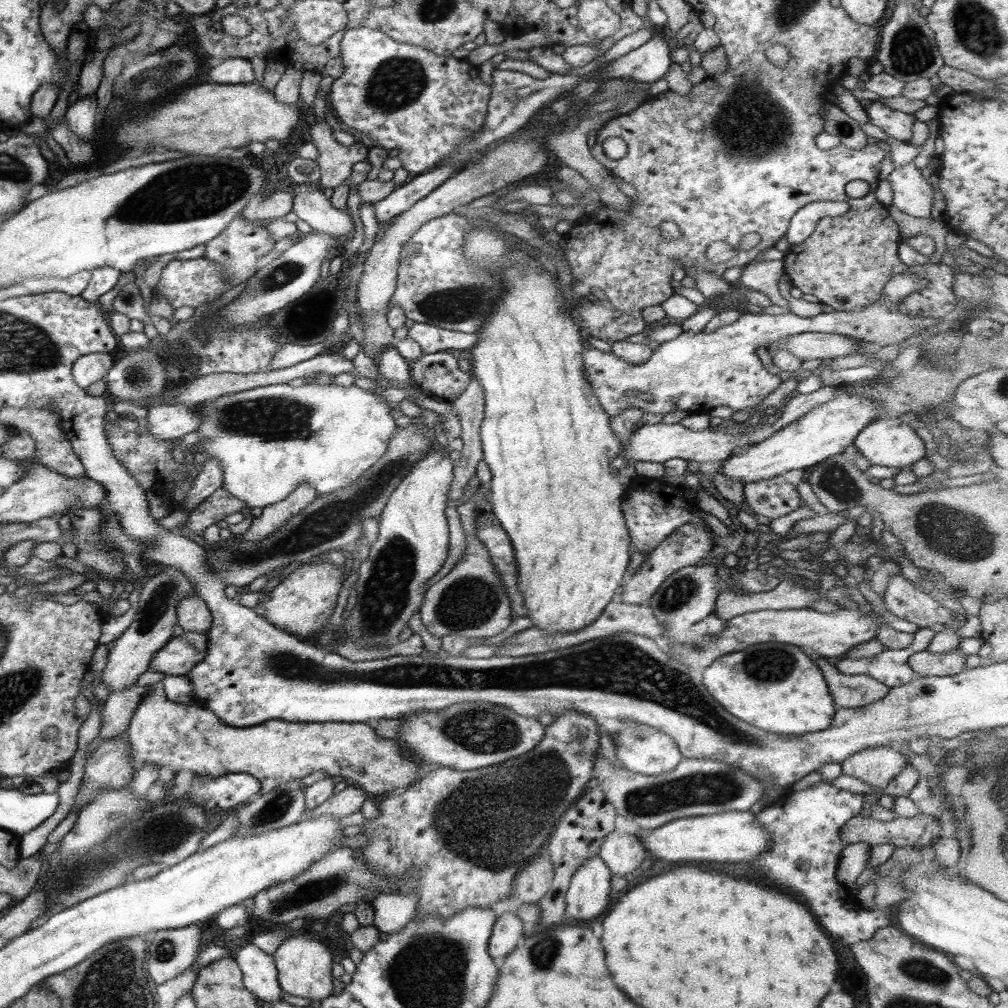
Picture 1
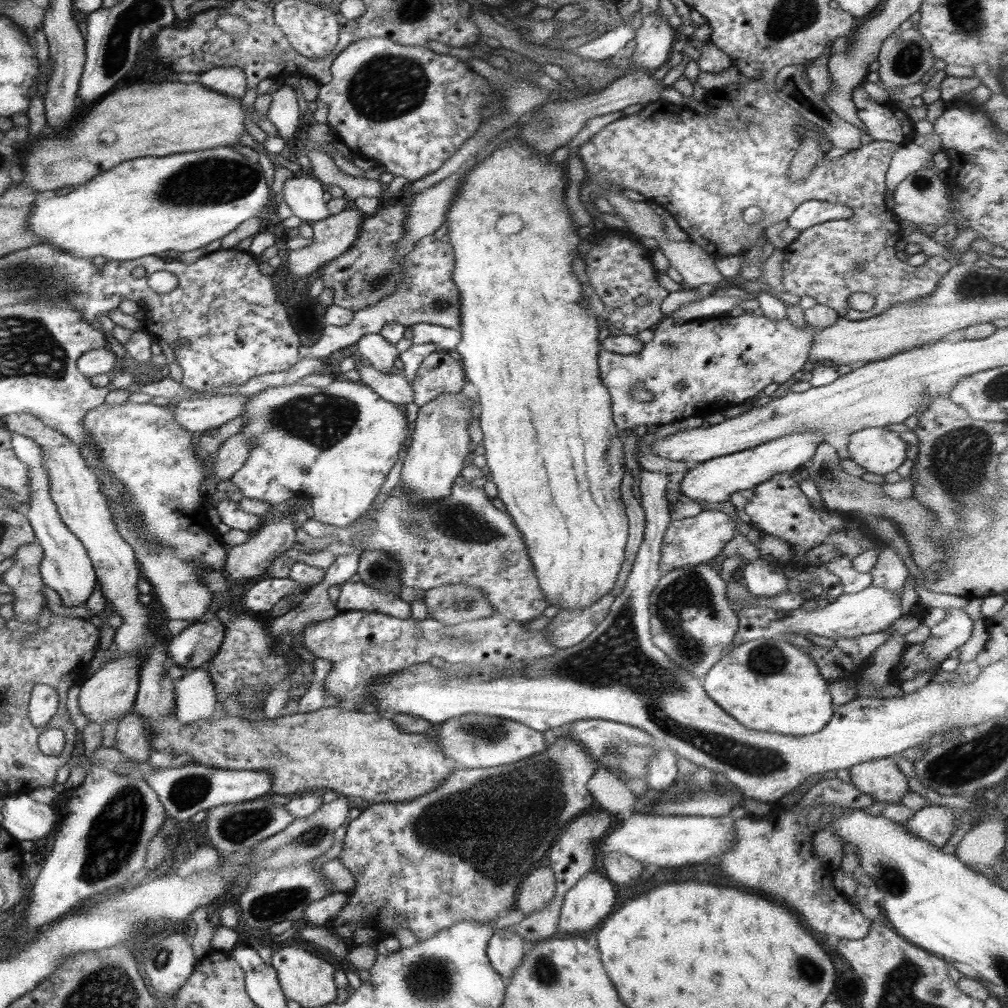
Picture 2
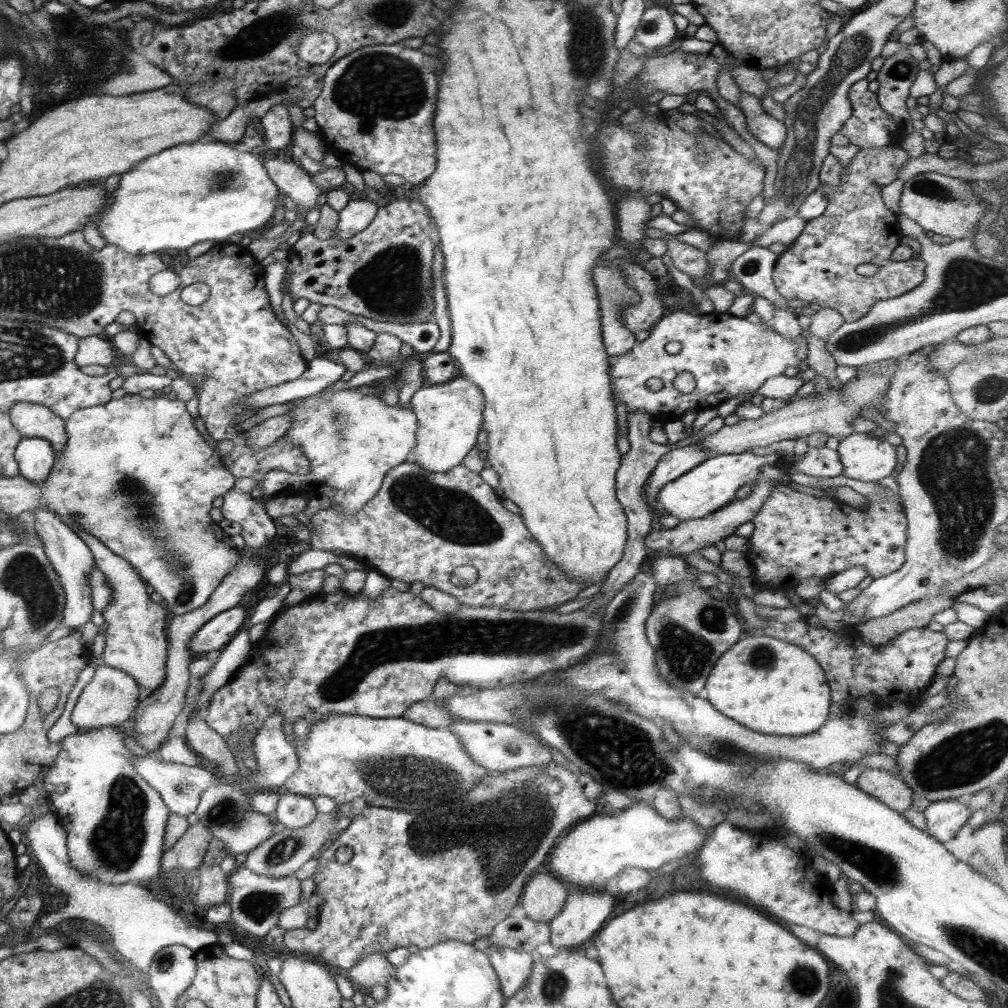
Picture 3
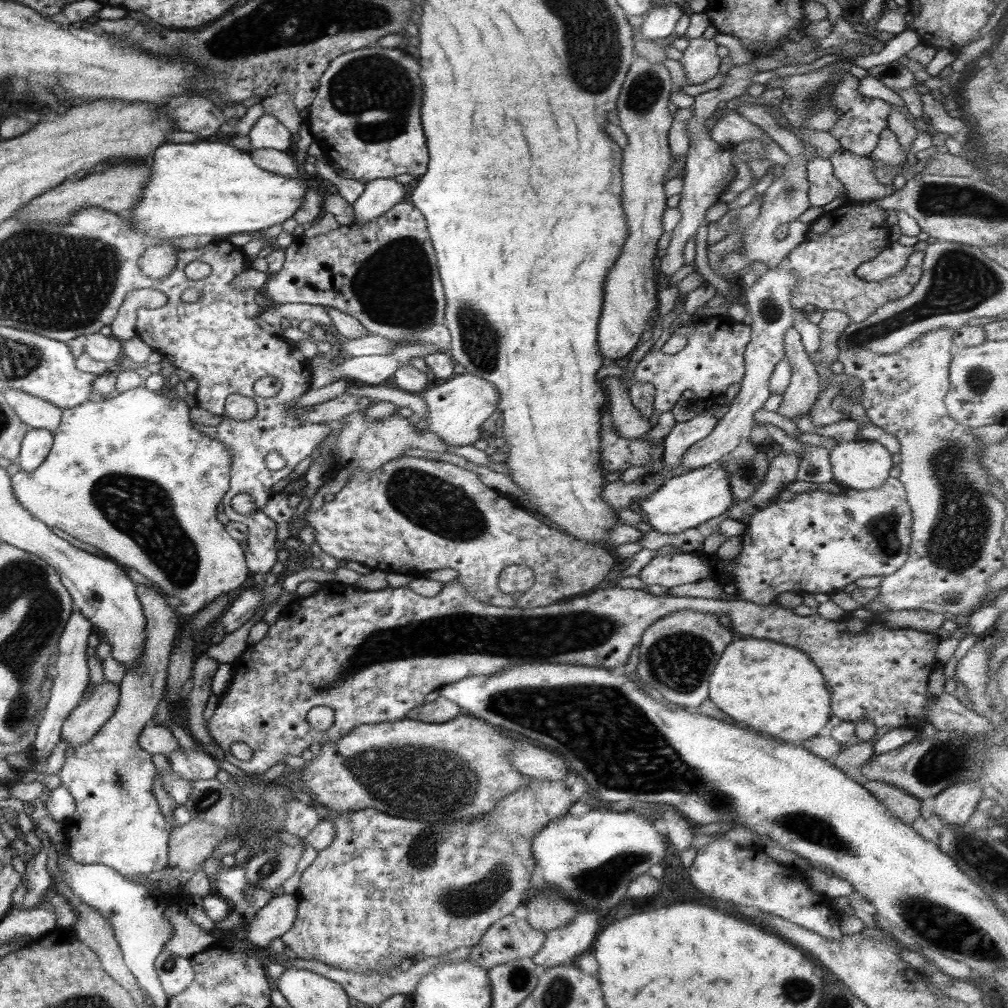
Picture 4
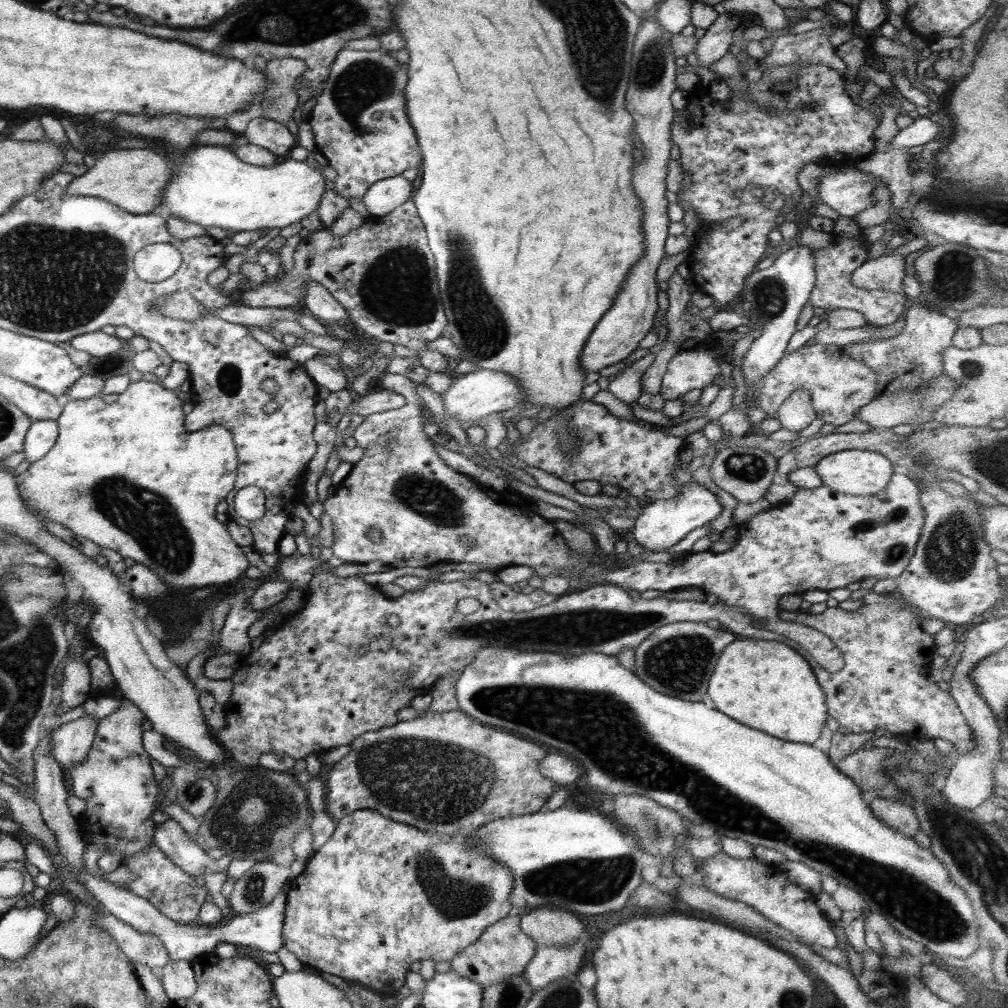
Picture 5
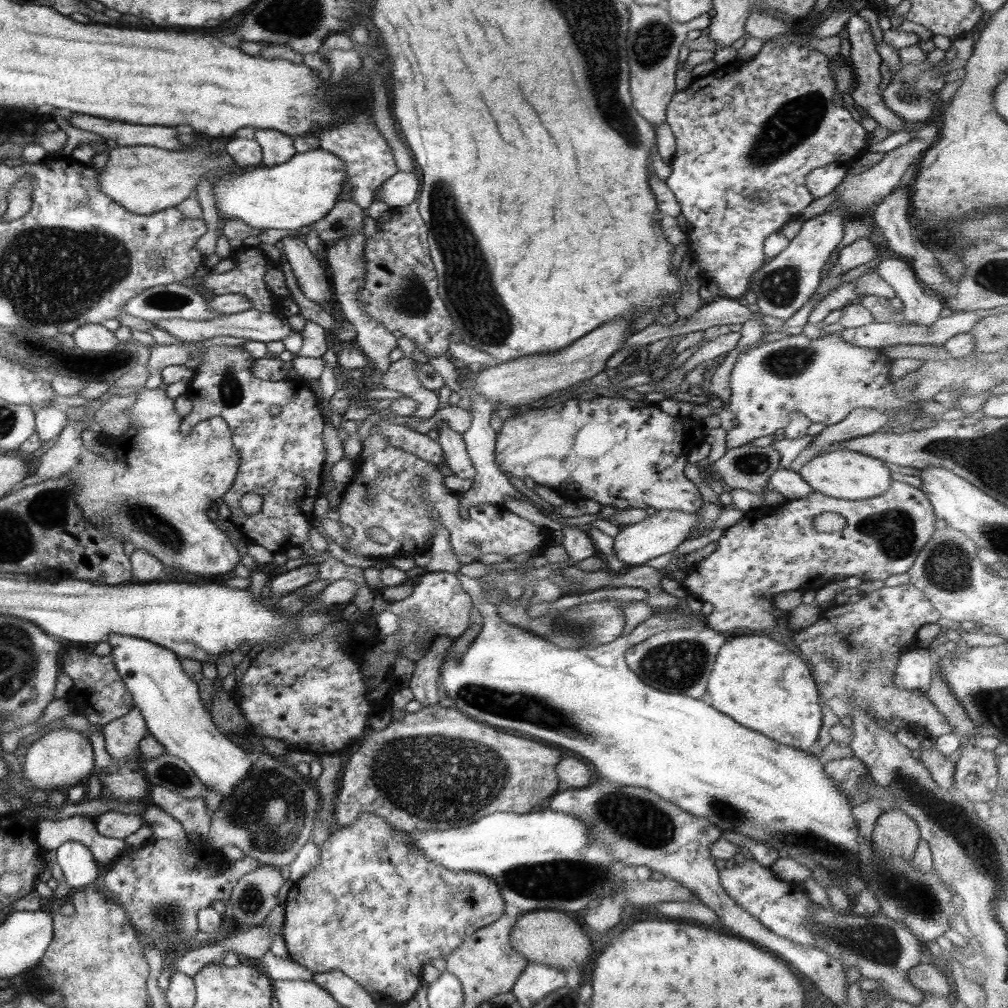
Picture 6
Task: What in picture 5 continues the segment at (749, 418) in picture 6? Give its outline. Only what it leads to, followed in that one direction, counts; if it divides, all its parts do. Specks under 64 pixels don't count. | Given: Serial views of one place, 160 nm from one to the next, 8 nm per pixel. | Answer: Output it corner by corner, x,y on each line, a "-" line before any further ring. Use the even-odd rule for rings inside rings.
822,343
801,346
793,353
785,352
778,364
763,377
755,407
764,410
767,418
776,417
780,406
791,392
802,389
808,391
812,397
815,416
826,424
838,427
850,422
859,408
865,407
877,396
878,375
865,362
854,360
842,348
831,355

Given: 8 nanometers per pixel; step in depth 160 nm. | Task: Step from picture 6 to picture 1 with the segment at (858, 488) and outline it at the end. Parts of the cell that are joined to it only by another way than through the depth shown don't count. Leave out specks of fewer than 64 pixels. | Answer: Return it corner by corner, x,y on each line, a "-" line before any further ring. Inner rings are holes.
887,417
873,420
858,433
853,444
872,465
887,466
888,468
910,466
924,457
927,449
924,446
924,441
908,425
905,417

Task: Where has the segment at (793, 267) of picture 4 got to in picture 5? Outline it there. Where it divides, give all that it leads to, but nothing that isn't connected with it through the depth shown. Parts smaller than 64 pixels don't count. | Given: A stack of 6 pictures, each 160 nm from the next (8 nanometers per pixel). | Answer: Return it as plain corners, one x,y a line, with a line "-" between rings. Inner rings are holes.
832,233
832,240
829,246
824,249
812,248
812,258
814,258
814,274
816,274
815,288
810,293
808,304
821,310
834,310
838,308
848,308
856,310
864,316
864,320
870,326
887,327
896,323
911,301
904,292
894,293
882,290
866,290
856,288
852,285
851,278
854,270
862,266
868,259
869,248
865,240
861,238
861,233
852,239
838,241
836,233

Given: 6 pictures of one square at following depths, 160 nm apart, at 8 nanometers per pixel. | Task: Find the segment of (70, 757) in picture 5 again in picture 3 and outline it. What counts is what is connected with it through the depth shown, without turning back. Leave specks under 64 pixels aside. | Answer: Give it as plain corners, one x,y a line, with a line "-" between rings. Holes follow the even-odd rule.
104,664
95,668
95,673
78,697
71,712
71,721
78,729
101,729
102,727
120,727
129,724
135,708
143,697
142,686
126,671

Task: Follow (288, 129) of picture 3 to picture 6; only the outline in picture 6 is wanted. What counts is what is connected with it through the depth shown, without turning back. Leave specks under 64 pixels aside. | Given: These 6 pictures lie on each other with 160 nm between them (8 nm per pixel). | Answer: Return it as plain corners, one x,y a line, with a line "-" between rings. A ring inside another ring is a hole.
255,128
254,140
261,146
263,161
261,166
274,166
290,160
297,152
291,136
286,136
271,128

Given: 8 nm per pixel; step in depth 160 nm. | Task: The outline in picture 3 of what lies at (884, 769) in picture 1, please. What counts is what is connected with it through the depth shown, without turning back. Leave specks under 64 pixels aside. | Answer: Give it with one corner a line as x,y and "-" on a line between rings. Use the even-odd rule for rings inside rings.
864,768
855,784
859,790
881,800
896,812
906,812
912,807
913,791
899,776
884,769

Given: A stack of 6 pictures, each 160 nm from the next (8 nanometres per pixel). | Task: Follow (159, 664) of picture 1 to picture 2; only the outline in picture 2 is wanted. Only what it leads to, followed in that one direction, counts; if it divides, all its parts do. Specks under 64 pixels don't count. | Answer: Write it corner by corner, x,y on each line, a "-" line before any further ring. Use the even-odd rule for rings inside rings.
218,618
208,622
196,621
188,625
180,634
165,639
165,648
172,664
190,669
201,667
212,660
225,637
225,624

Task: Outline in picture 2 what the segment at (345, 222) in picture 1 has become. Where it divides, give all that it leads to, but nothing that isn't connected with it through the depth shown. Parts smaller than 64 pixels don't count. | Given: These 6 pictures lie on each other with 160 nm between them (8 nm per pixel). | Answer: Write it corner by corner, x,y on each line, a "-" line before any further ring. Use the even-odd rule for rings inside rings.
297,173
283,183
284,202
302,221
314,222
330,216
323,184
314,176

